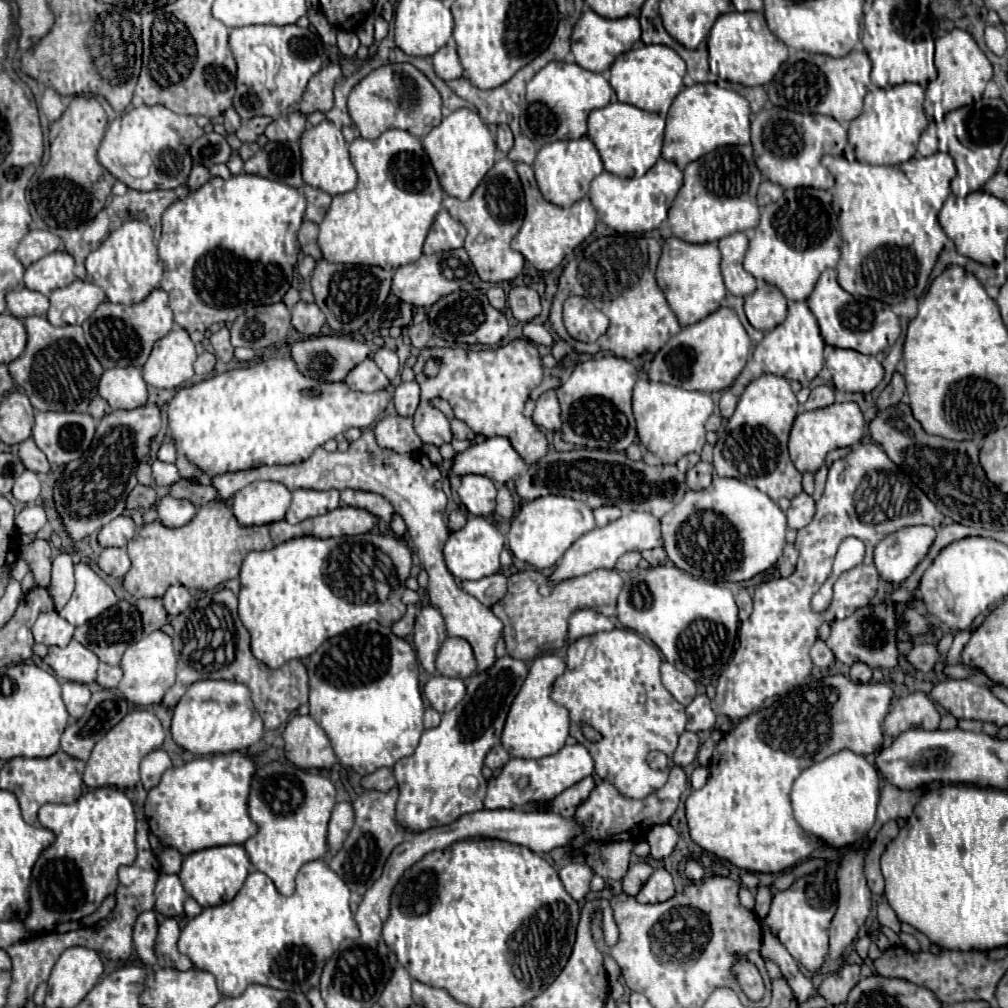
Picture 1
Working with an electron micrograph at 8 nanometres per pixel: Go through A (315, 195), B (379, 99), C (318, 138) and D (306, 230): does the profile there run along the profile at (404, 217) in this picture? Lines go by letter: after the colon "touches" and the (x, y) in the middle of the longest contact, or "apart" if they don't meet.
A: touches (327, 210)
B: touches (388, 130)
C: touches (355, 170)
D: touches (317, 242)

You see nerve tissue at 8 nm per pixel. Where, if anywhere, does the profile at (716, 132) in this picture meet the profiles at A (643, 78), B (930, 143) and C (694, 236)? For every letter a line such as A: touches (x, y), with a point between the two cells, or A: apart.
A: touches (674, 98)
B: apart
C: touches (715, 149)

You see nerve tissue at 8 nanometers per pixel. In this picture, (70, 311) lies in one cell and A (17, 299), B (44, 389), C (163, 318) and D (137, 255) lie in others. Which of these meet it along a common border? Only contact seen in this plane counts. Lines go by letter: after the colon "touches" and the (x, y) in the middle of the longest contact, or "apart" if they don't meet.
A: touches (48, 305)
B: touches (61, 325)
C: touches (91, 313)
D: touches (98, 285)

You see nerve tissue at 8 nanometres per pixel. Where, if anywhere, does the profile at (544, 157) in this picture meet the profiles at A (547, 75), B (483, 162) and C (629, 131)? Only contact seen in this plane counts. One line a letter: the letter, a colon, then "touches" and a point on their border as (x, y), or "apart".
A: touches (560, 140)
B: apart
C: touches (597, 150)

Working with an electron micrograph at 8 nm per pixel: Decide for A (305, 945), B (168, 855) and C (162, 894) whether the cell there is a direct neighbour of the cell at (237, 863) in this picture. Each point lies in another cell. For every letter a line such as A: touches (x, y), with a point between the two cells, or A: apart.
A: touches (235, 893)
B: touches (181, 865)
C: touches (182, 884)

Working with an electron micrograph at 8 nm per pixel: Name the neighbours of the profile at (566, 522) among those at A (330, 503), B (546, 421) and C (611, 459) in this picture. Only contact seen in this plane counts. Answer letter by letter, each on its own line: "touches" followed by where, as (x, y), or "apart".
A: apart
B: apart
C: touches (562, 495)

